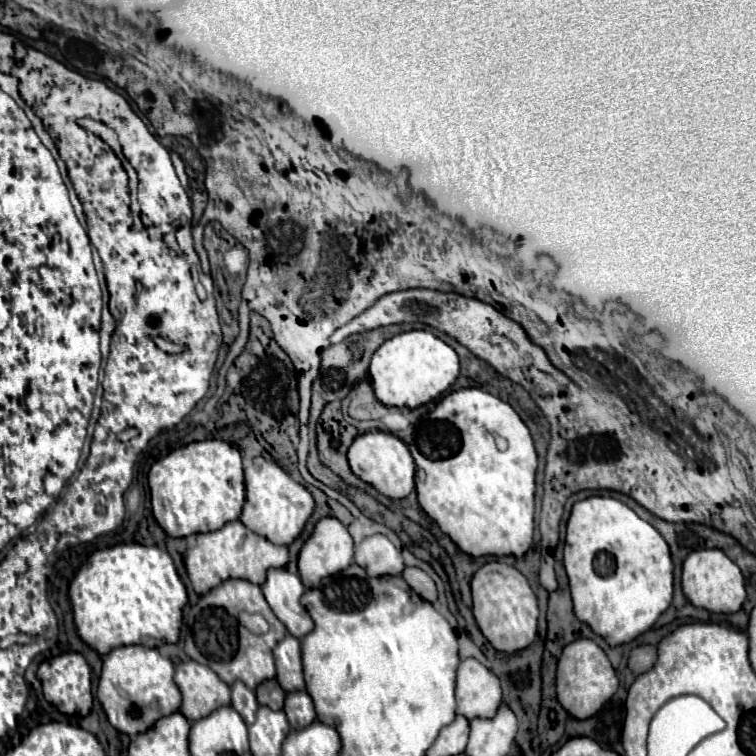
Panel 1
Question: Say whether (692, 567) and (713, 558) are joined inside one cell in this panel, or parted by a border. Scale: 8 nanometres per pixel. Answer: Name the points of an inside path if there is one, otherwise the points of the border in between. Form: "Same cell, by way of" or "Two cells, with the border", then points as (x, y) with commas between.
Same cell, by way of (695, 570)

